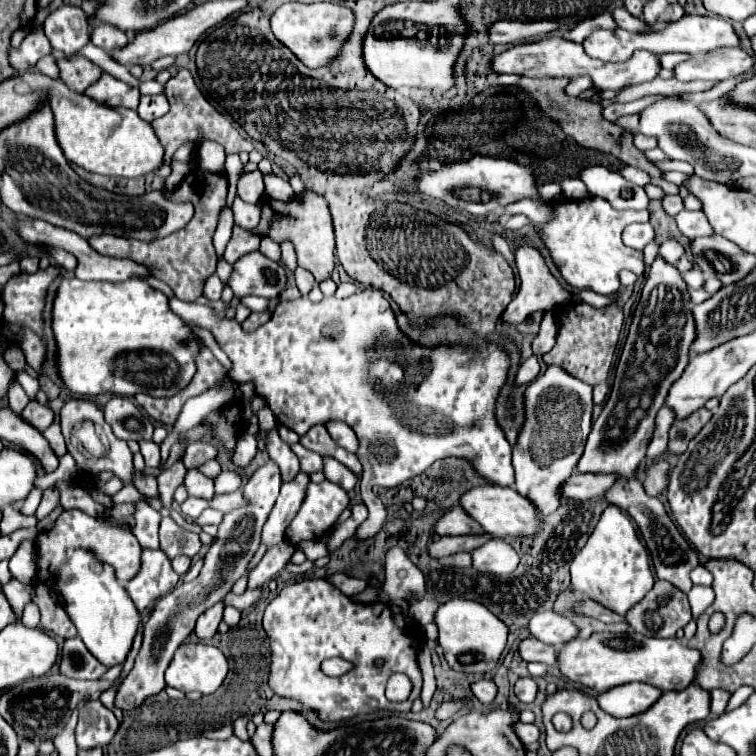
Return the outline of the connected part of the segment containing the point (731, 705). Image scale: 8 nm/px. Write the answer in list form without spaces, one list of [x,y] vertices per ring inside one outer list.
[[[741,686],[732,694],[729,703],[727,704],[726,712],[739,707],[739,705],[744,703],[752,693],[754,693],[754,689],[751,686]]]

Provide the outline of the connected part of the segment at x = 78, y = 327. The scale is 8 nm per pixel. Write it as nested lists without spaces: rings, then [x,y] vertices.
[[[75,277],[63,279],[53,301],[51,327],[57,343],[57,373],[71,393],[147,393],[151,397],[171,397],[189,385],[195,375],[197,339],[191,331],[191,325],[169,309],[167,297],[161,291],[149,287],[141,279],[129,279],[117,285],[101,281],[79,281]]]

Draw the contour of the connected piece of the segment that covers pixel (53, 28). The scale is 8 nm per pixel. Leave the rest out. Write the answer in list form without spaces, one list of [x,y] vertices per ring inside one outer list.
[[[61,5],[47,17],[43,31],[53,49],[63,51],[65,55],[73,55],[77,49],[85,47],[91,35],[87,15],[75,5]]]

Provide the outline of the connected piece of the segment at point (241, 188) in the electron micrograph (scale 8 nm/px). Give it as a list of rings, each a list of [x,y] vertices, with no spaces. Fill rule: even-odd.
[[[259,170],[244,174],[237,183],[237,193],[245,203],[257,203],[263,191],[263,175]]]

